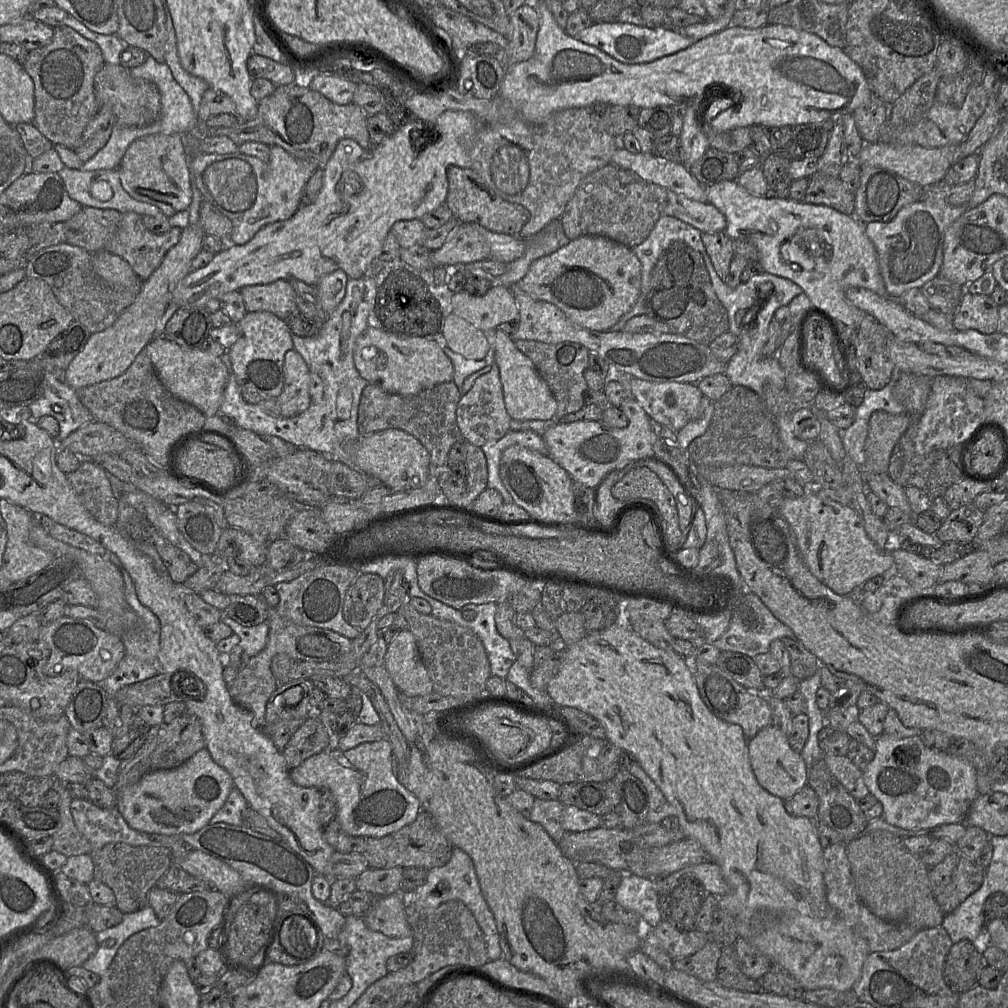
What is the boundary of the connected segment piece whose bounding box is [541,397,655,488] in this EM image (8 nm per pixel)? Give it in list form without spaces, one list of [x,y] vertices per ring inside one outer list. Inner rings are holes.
[[[628,397],[619,409],[629,420],[624,428],[608,427],[602,421],[557,422],[541,436],[549,456],[569,473],[572,480],[594,488],[610,471],[654,454],[655,424],[642,406],[635,398]]]

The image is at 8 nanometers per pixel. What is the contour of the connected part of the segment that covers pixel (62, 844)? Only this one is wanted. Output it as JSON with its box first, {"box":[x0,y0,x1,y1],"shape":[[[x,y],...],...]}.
{"box":[52,779,92,857],"shape":[[[55,779],[55,790],[60,795],[58,811],[60,814],[60,828],[52,836],[52,850],[59,852],[66,857],[90,854],[92,849],[88,840],[77,829],[72,812],[72,798],[67,789],[67,784],[58,782]]]}

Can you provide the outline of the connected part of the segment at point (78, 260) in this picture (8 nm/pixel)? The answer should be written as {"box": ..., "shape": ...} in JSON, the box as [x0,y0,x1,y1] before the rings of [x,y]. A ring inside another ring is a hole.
{"box":[24,242,141,334],"shape":[[[66,242],[43,248],[26,261],[24,268],[27,277],[44,280],[58,302],[91,334],[112,325],[141,290],[138,284],[123,287],[103,279],[93,270],[92,253]]]}

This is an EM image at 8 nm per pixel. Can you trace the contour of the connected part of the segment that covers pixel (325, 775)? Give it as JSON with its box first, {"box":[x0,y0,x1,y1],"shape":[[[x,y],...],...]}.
{"box":[290,738,421,838],"shape":[[[387,738],[359,744],[342,751],[324,750],[290,770],[290,778],[300,787],[328,790],[336,802],[336,820],[341,829],[357,837],[381,838],[412,823],[421,811],[418,798],[394,774],[392,746]]]}

